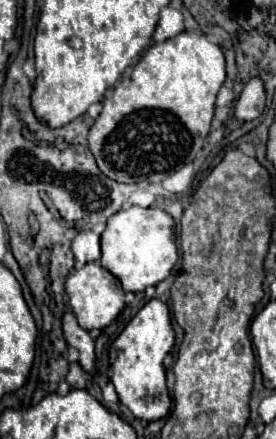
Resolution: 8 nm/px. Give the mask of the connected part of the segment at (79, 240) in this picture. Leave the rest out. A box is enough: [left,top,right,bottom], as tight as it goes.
[73,231,101,263]

